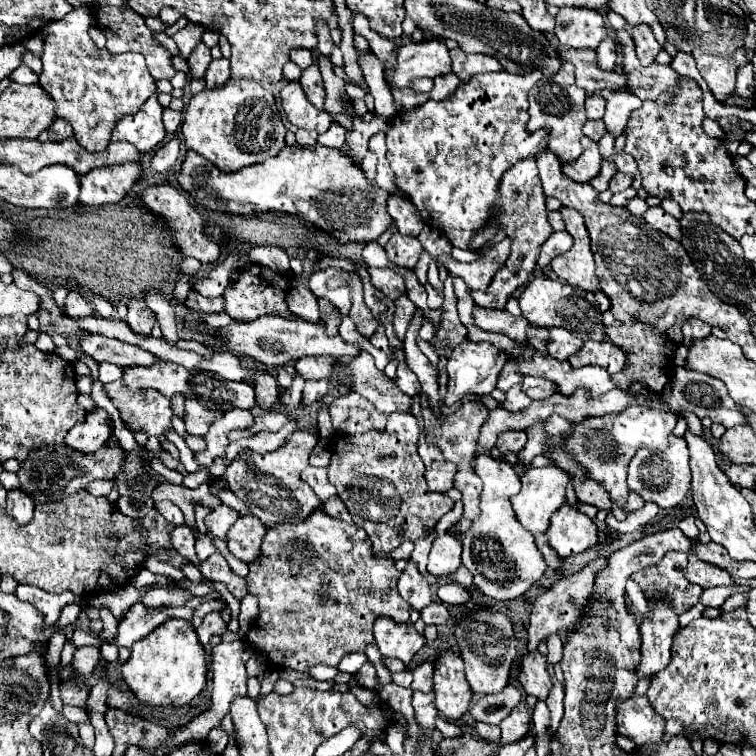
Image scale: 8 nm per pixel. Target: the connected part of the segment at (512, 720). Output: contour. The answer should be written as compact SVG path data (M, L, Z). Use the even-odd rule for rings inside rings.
M519 703L501 723L501 743L515 743L523 739L531 729L531 709L525 703Z

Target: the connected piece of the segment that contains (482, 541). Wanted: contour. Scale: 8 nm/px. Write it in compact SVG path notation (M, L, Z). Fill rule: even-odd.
M485 453L475 457L475 473L483 481L481 515L463 535L463 565L471 571L475 587L495 601L513 601L523 597L545 573L545 561L535 545L535 539L525 531L511 507L509 497L519 493L521 481L513 465L503 459L493 459Z

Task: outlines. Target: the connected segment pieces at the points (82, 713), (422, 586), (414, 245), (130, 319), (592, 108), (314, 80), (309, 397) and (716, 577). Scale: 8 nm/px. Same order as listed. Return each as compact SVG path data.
M74 707L73 710L63 710L63 716L75 723L88 723L88 714L85 710L81 710L79 707Z
M413 559L407 561L407 567L403 569L399 581L397 581L399 595L417 611L427 607L431 603L431 587L429 581L419 573L417 563Z
M393 233L391 241L385 245L385 251L387 251L389 261L393 261L395 265L413 269L423 247L421 247L419 239L415 239L415 237L403 237L401 233Z
M145 301L127 303L127 325L139 335L145 337L151 335L151 327L155 325L155 315L151 313L151 309L147 309Z
M589 95L585 101L585 109L587 109L587 117L589 119L603 119L605 115L605 99L599 95Z
M317 65L307 67L307 69L303 71L299 83L301 83L307 99L309 99L317 109L323 109L325 89L323 89L323 81L321 81L321 77L319 77L319 67L317 67Z
M317 379L317 381L305 381L305 389L303 389L303 403L305 405L313 405L315 401L319 401L329 389L329 379Z
M689 557L689 565L685 569L687 579L691 579L691 583L709 589L709 587L717 587L717 585L733 585L733 579L723 573L721 569L715 569L713 565L695 561L695 557Z

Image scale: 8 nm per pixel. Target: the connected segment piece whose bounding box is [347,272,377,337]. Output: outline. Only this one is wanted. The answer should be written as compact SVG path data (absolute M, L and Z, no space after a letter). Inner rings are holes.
M352 272L347 282L351 286L349 317L353 319L357 333L361 333L363 337L371 337L375 333L375 329L377 329L377 321L375 321L375 317L371 317L371 311L363 303L363 284L361 279L356 273Z

